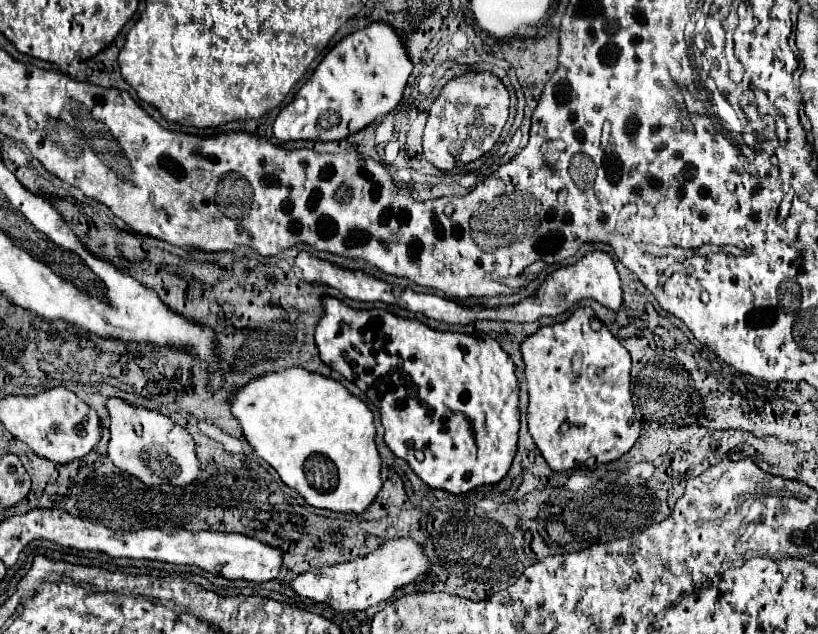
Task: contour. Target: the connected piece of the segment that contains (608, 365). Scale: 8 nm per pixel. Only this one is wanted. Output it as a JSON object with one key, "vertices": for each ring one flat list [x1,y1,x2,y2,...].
{"vertices":[[578,308,560,324,544,326,522,344,528,378,528,428,546,464,568,472,594,458,596,464,624,456,640,436,630,392,630,354,594,318,592,308]]}

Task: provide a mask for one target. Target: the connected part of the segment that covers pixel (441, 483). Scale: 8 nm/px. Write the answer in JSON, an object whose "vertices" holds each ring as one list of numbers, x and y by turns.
{"vertices":[[324,298,326,314,316,326,316,346,320,350,320,358,330,364,338,374,342,374,346,380,356,384,380,410,382,424,386,428,386,444,388,448,402,460,406,460,412,470,432,488,440,488,450,494,466,494,478,486,492,486,498,484,510,470,514,454,516,454,516,442,518,442,518,428,520,428,520,408,518,408,518,378,516,378,516,366,512,358,500,348,500,344,488,336,488,334,452,334,452,332,438,332,428,328,426,324,418,320,408,320,394,316,388,310,354,310,346,304,342,304,336,298]]}

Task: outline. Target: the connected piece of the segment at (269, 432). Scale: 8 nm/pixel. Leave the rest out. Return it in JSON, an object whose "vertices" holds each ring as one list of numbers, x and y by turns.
{"vertices":[[288,368,250,380,232,396,230,408,256,454,280,474,286,486,300,492,310,506,344,514,362,514,374,502,382,488,382,458,376,448,374,414,340,382,304,368]]}

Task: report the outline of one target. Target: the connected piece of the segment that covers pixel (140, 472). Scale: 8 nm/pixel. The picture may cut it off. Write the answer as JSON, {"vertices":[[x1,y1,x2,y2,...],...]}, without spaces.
{"vertices":[[108,398,106,406,110,412,108,456,120,470,136,476,144,484,170,484,180,488,200,478,202,466,196,456,196,444,186,428,158,412,134,408,122,398]]}

